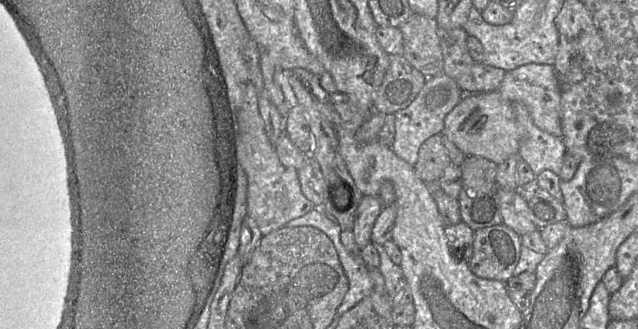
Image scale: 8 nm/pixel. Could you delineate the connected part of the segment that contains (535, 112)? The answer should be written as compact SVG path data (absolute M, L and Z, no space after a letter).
M530 63L507 71L497 91L504 99L513 104L523 103L537 127L561 138L561 92L552 64Z

